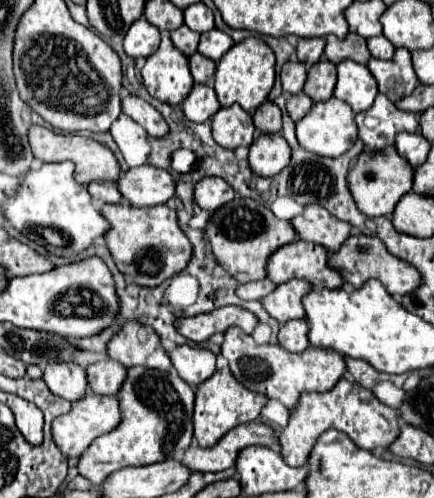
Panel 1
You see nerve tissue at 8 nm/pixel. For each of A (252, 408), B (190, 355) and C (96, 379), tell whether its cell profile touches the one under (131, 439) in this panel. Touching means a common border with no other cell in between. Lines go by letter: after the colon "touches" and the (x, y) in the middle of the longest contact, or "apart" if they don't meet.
A: touches (191, 415)
B: touches (182, 378)
C: touches (122, 382)

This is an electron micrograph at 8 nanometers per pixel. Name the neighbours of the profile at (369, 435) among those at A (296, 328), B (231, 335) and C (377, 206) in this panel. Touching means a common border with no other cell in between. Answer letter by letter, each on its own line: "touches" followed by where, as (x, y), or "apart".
A: apart
B: touches (314, 391)
C: apart

